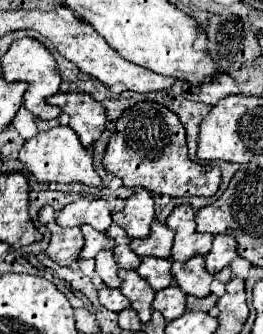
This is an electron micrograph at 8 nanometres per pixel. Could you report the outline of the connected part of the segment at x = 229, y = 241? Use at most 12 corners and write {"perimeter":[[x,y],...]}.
{"perimeter":[[215,236],[205,268],[211,274],[237,258],[233,236]]}

